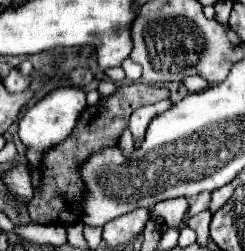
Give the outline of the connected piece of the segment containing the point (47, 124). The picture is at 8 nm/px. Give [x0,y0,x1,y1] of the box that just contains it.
[19,86,85,166]

